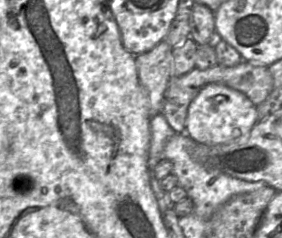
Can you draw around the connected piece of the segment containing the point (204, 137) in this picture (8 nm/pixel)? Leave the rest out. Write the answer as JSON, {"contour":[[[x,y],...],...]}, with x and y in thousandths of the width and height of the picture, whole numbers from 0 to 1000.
{"contour":[[[741,349],[670,441],[656,559],[702,601],[805,605],[872,571],[911,513],[911,445],[865,391],[791,353]]]}

